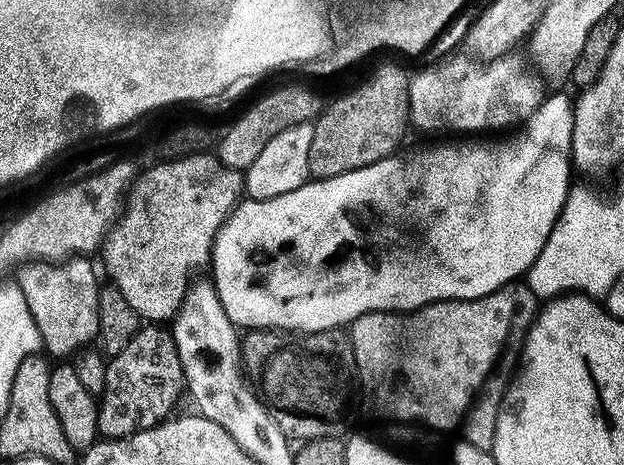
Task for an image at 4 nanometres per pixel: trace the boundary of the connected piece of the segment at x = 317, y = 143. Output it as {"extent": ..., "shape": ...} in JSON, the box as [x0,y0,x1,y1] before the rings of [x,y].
{"extent":[309,64,409,180],"shape":[[[384,64],[369,80],[364,80],[357,88],[342,93],[332,105],[329,103],[316,116],[313,123],[313,137],[309,152],[309,177],[314,180],[338,178],[338,174],[346,174],[350,170],[370,166],[382,158],[393,155],[401,147],[399,146],[400,135],[404,132],[404,124],[406,128],[409,79],[409,73],[404,73],[398,65]]]}

